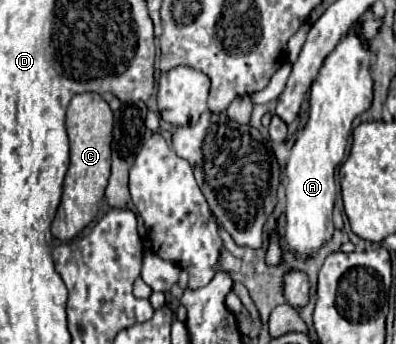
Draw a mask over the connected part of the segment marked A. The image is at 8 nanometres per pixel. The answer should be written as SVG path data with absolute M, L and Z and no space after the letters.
M355 23L339 45L323 61L309 95L309 119L295 139L291 149L285 177L287 177L287 225L285 241L291 251L307 259L331 239L335 231L331 221L337 185L335 169L345 159L345 147L351 135L351 123L373 103L373 77L371 77L371 49L363 45L361 25Z

